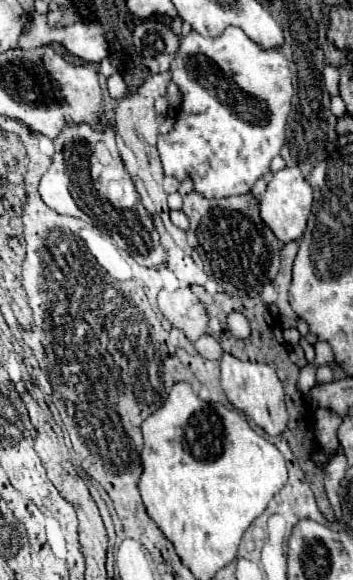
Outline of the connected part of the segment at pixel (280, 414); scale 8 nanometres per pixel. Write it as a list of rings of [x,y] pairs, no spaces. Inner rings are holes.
[[[223,353],[221,359],[221,385],[227,393],[227,399],[233,403],[235,409],[243,411],[247,417],[253,419],[255,425],[259,425],[267,435],[281,435],[287,421],[287,409],[285,409],[285,393],[283,385],[277,377],[277,373],[263,363],[251,363],[241,361],[229,353]]]

